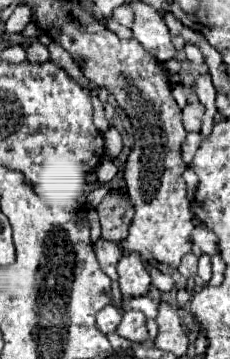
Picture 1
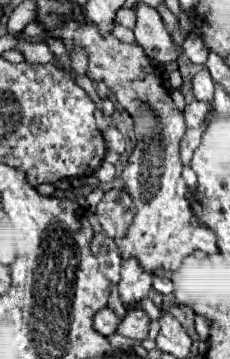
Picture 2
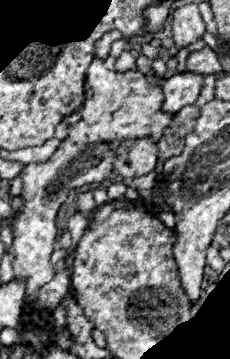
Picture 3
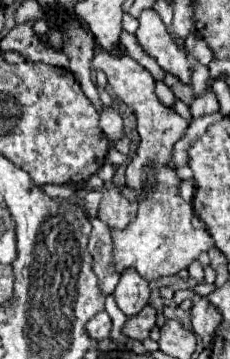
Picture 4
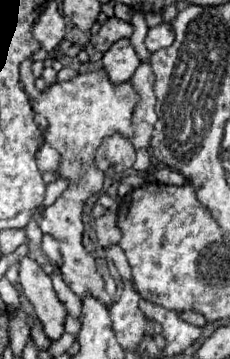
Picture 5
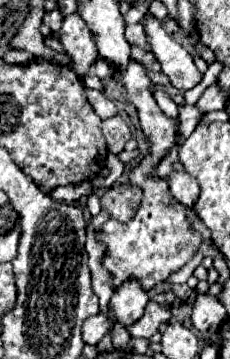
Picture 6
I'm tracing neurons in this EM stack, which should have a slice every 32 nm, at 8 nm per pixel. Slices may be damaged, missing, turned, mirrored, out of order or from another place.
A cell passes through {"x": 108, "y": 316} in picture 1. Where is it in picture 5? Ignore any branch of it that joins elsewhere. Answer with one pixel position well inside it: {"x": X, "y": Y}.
{"x": 156, "y": 38}

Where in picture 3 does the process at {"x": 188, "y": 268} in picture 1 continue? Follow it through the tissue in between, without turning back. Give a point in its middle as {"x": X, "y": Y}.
{"x": 126, "y": 60}

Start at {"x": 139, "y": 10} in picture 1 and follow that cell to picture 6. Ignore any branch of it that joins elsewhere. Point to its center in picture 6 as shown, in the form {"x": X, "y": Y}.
{"x": 176, "y": 62}

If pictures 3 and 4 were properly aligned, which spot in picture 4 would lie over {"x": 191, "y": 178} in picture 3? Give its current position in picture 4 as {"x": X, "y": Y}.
{"x": 63, "y": 235}

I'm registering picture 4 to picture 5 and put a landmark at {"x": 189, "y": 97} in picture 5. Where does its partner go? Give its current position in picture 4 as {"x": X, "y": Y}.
{"x": 57, "y": 274}

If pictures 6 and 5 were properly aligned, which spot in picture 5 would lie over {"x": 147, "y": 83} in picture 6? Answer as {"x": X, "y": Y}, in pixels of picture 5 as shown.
{"x": 67, "y": 269}

